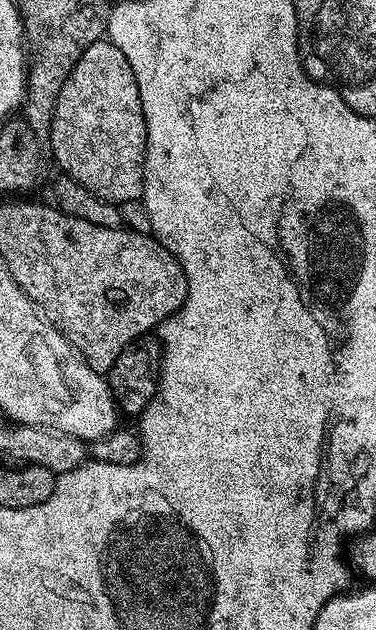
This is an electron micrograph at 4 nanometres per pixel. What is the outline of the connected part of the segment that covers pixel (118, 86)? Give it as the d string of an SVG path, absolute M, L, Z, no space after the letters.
M102 40L91 44L91 48L87 48L83 52L83 56L79 56L79 60L75 60L75 68L71 68L71 72L67 76L67 80L63 80L63 88L59 88L59 96L55 100L55 112L53 119L49 125L49 136L47 146L53 149L53 158L57 161L57 166L61 169L62 175L68 176L71 180L75 180L79 184L83 184L83 188L87 188L87 192L91 192L95 196L99 196L104 202L112 202L120 204L123 202L136 202L144 195L145 192L145 117L143 116L143 104L139 100L139 88L135 84L135 76L131 72L131 68L127 64L127 60L123 56L123 52L119 48L115 48L115 44L108 40Z

